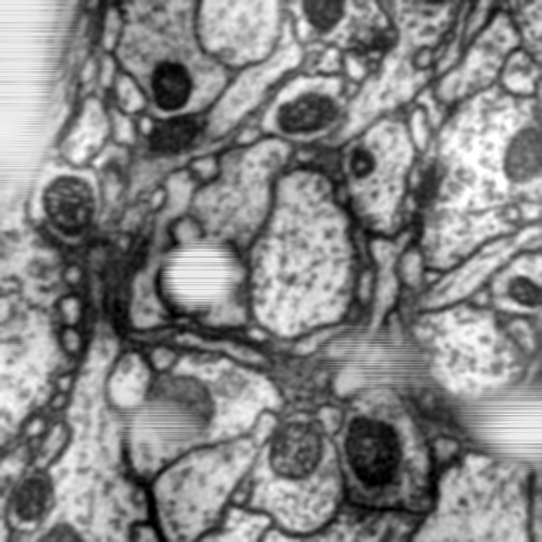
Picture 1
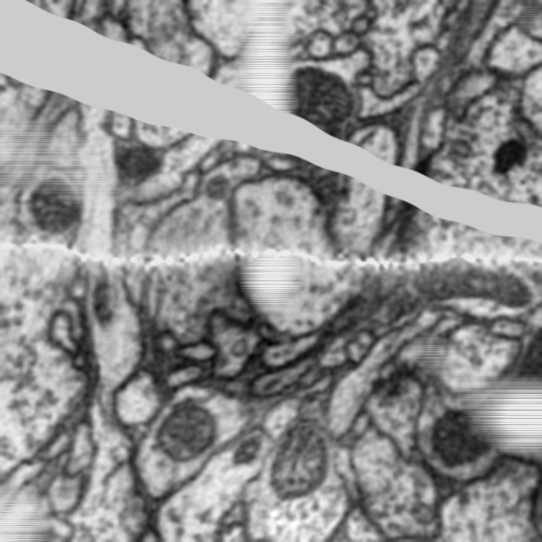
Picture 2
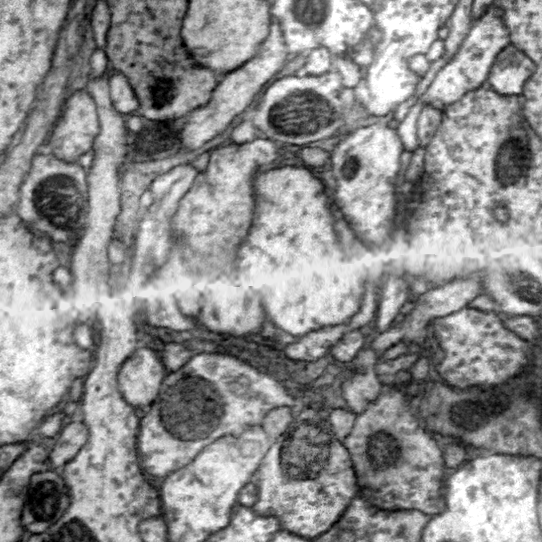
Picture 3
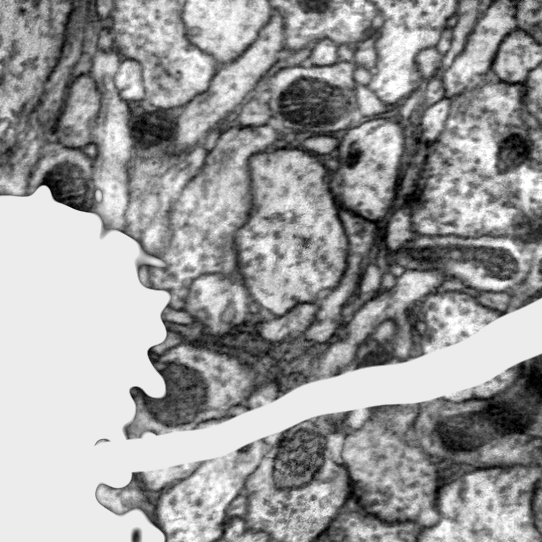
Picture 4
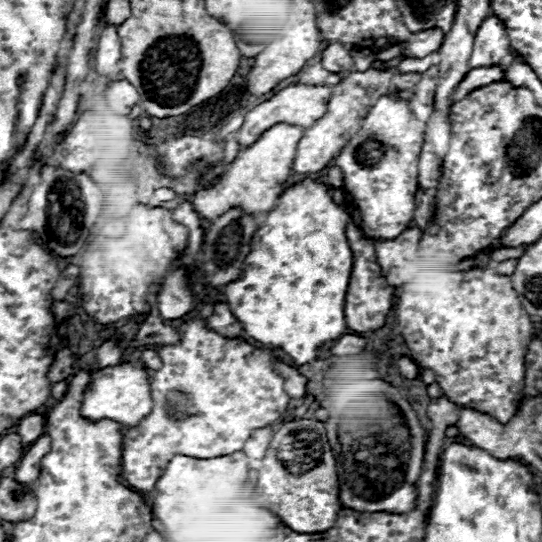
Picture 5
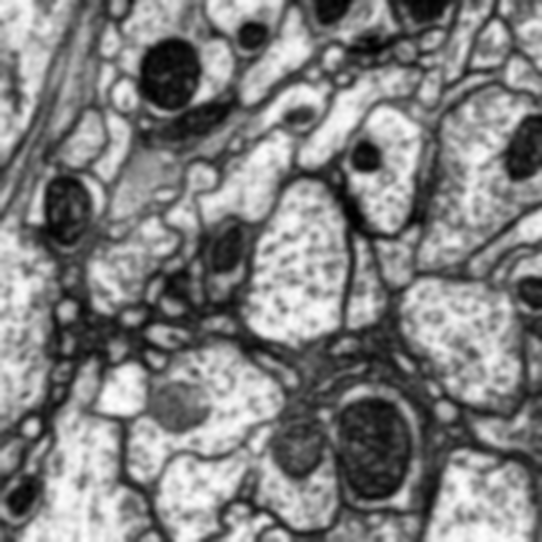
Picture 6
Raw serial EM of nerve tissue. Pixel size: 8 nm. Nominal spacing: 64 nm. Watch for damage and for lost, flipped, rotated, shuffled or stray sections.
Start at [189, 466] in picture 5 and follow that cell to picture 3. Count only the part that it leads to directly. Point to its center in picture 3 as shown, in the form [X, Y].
[198, 500]

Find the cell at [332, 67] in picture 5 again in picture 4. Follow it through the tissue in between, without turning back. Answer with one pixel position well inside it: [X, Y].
[326, 54]

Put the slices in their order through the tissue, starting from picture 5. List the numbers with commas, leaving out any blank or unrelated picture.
5, 6, 1, 3, 4, 2

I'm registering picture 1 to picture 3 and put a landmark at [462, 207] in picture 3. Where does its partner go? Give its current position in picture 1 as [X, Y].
[472, 206]

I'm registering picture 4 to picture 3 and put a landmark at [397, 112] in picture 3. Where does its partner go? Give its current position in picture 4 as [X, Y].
[403, 102]

